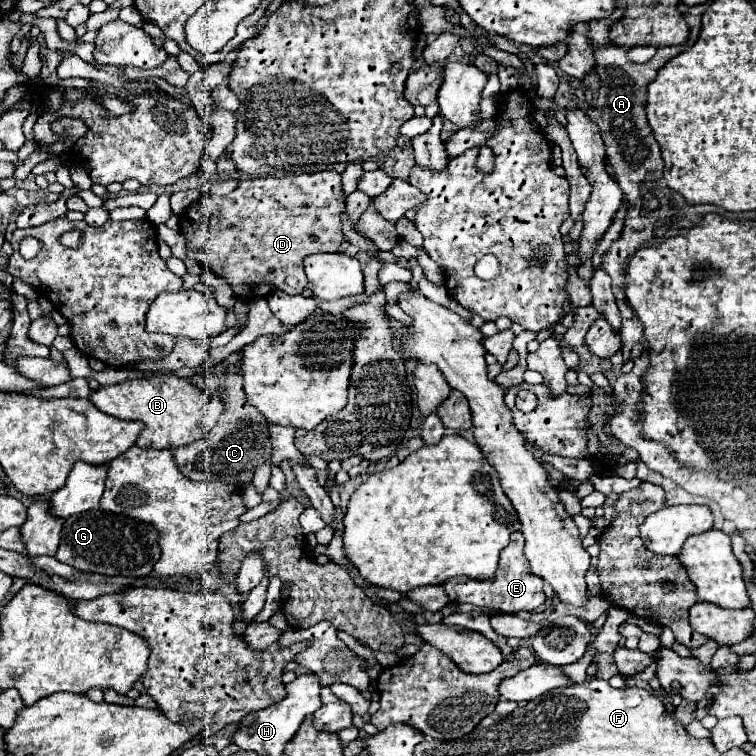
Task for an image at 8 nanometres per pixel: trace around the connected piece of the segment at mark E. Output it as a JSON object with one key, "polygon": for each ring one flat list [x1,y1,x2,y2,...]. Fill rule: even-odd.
{"polygon":[[517,531,511,535,511,543,513,545,513,555,501,555,499,561,499,569,495,573,493,581,475,581,475,579,467,579,467,577,455,577,451,581,443,583,443,589,449,597,449,601,459,601,459,603,473,603,475,607,487,609,491,613,517,613,521,609,533,611,539,605,545,603,545,593,543,593,543,579,535,577,535,573,531,573,529,565,527,565,527,557,523,553,523,533]]}

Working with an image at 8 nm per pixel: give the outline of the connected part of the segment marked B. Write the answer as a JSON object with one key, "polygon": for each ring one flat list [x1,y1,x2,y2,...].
{"polygon":[[151,375,143,379,127,379,123,383,115,383,109,387,99,387,89,395,89,401,97,405,107,415,115,415,119,419,139,419,145,423,145,429,139,435,139,447,143,449,169,449,179,445,189,445,201,439,205,433,201,431,199,419,203,415,203,407,207,397,189,381,175,375]]}

